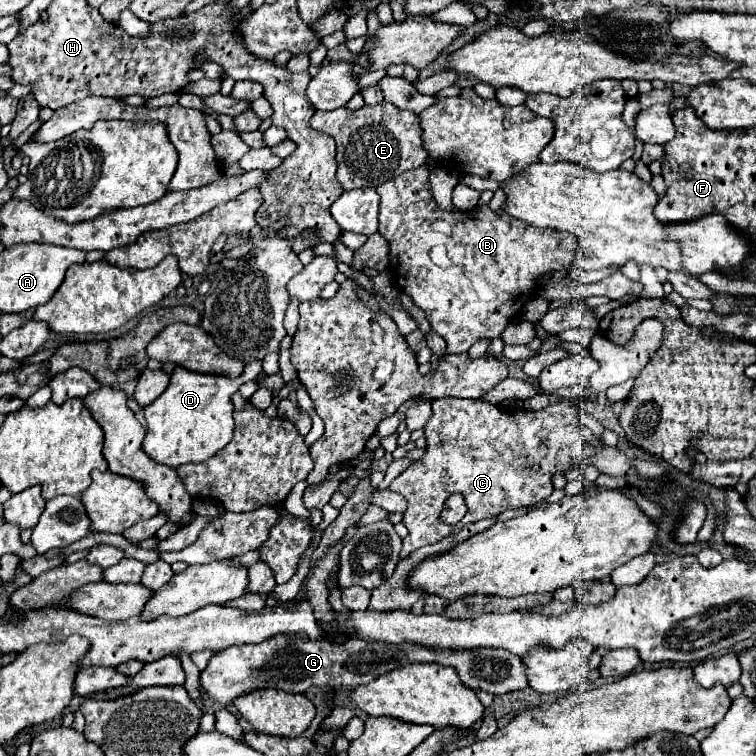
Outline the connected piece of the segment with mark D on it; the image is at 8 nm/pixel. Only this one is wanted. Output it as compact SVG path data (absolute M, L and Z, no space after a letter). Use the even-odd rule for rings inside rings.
M252 361L246 365L246 373L236 379L218 377L218 375L202 375L188 371L184 367L176 367L166 391L144 407L146 419L146 437L142 441L144 453L156 463L168 465L172 469L186 463L202 463L224 449L234 435L234 419L232 419L232 393L240 389L244 381L256 379L262 371L262 361Z

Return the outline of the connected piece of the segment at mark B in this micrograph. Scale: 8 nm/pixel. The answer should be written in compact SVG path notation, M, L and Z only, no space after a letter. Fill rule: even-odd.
M420 165L404 171L392 181L378 187L382 197L379 205L378 233L390 245L388 273L396 287L412 297L412 301L426 311L426 317L436 333L446 341L446 353L466 353L476 339L494 339L506 325L522 315L522 307L538 295L538 277L548 271L570 271L576 257L576 239L554 229L538 229L516 221L506 213L492 213L488 205L478 205L472 211L442 211L428 187L428 167Z

